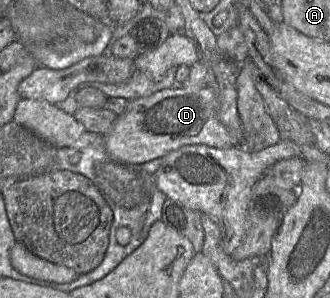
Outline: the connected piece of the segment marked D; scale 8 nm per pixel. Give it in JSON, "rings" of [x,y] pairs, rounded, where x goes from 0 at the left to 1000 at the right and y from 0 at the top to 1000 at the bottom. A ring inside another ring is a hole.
{"rings":[[[633,289],[497,299],[388,339],[339,440],[318,456],[327,520],[342,537],[394,554],[433,554],[561,487],[624,487],[667,500],[718,490],[661,396],[661,336]]]}

